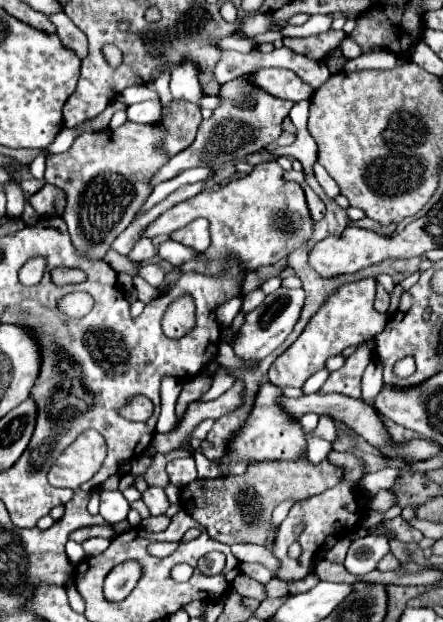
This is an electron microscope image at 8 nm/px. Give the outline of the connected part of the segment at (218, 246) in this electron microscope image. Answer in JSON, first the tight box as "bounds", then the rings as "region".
{"bounds":[144,160,314,290],"region":[[[276,160],[260,162],[256,170],[252,170],[248,176],[230,180],[220,190],[204,190],[164,214],[160,214],[154,222],[150,222],[144,230],[144,238],[154,238],[158,234],[170,234],[178,228],[184,228],[194,218],[208,218],[210,220],[210,234],[212,244],[196,260],[186,262],[182,266],[175,267],[164,279],[160,288],[169,290],[179,279],[183,272],[195,272],[204,276],[214,276],[214,272],[222,272],[226,268],[226,256],[230,252],[238,252],[242,260],[246,260],[246,274],[254,272],[260,266],[276,264],[278,260],[290,256],[294,250],[304,246],[312,232],[314,232],[314,220],[308,212],[304,190],[294,180],[284,180],[284,170],[278,166]]]}

